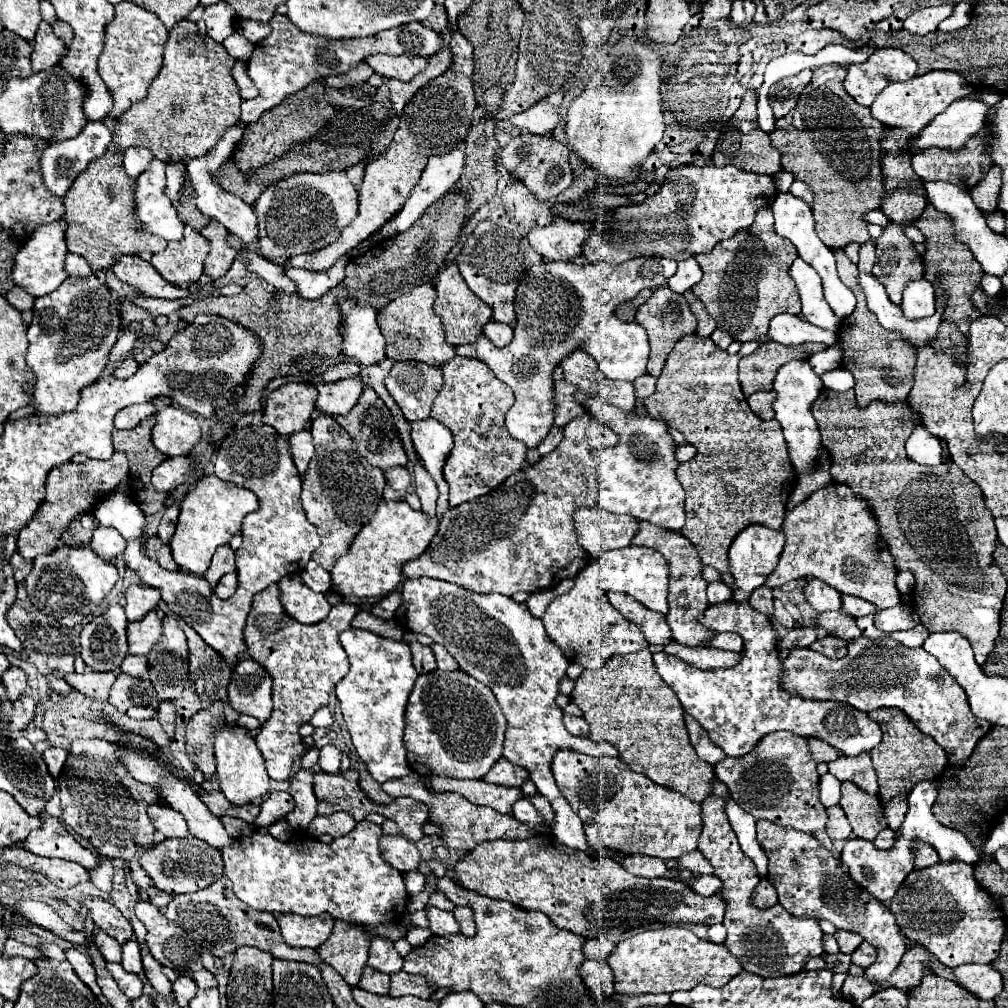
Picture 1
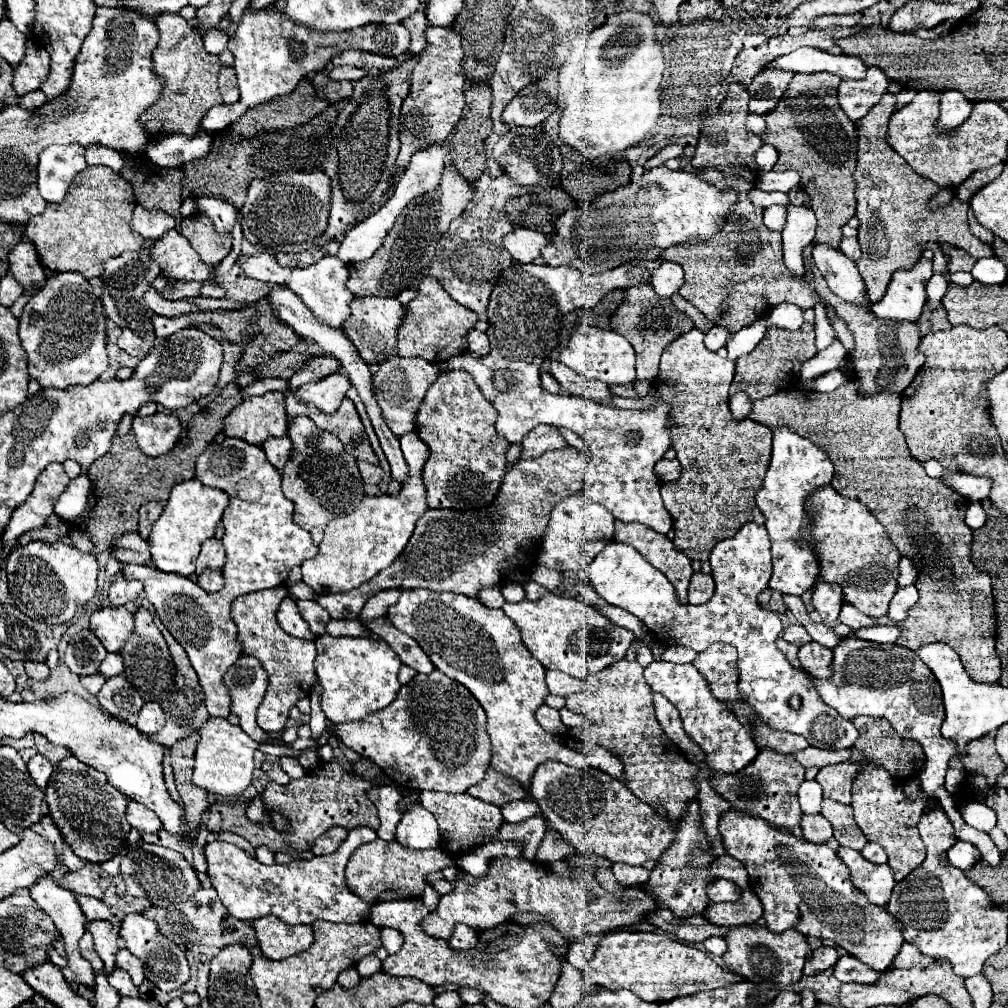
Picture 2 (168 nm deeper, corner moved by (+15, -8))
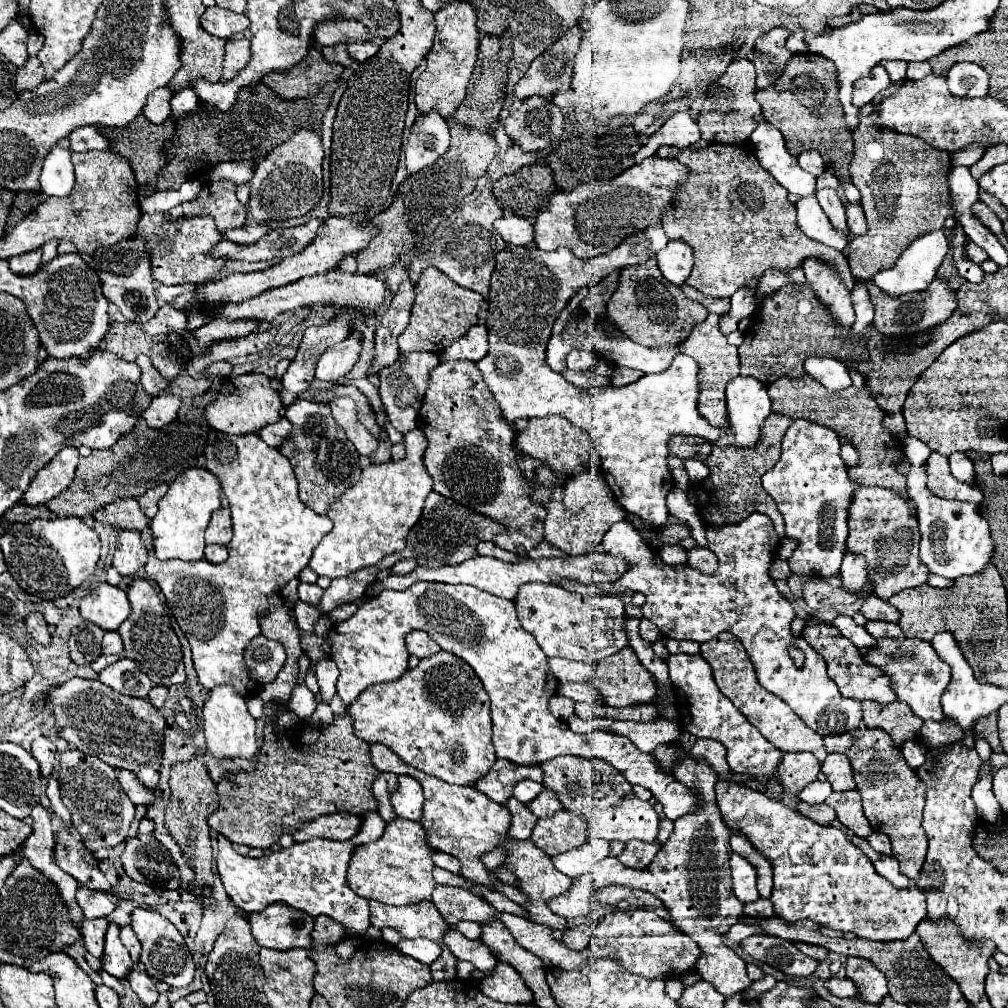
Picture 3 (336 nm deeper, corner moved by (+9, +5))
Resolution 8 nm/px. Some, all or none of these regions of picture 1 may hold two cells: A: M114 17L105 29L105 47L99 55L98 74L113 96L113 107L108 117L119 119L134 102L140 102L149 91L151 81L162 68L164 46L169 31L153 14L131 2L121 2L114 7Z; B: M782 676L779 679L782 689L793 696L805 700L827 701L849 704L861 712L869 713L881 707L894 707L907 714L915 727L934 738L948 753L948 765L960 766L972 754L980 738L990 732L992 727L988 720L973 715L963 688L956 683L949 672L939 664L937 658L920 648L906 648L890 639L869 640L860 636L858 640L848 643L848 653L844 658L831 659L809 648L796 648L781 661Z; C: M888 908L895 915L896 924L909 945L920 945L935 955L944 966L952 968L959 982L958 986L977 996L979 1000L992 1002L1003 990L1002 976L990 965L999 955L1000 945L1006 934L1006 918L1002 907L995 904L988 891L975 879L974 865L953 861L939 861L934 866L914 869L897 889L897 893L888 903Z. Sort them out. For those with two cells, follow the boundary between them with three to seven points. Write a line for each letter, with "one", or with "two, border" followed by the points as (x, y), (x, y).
A: one
B: one
C: two, border (989, 964), (967, 962), (961, 963), (953, 969)

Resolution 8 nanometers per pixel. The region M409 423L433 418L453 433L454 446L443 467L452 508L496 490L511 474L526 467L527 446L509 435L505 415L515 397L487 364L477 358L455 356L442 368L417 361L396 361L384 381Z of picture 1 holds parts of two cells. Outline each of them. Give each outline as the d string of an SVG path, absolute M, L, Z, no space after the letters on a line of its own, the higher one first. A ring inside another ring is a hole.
M455 356L442 367L444 378L441 391L434 400L430 418L438 420L453 433L454 446L443 467L443 475L449 484L448 501L452 508L475 500L496 490L511 474L526 467L527 446L509 435L505 425L505 415L513 406L515 397L511 387L501 382L487 364L477 358Z
M396 361L384 384L409 423L430 417L435 398L441 391L442 368L417 361Z

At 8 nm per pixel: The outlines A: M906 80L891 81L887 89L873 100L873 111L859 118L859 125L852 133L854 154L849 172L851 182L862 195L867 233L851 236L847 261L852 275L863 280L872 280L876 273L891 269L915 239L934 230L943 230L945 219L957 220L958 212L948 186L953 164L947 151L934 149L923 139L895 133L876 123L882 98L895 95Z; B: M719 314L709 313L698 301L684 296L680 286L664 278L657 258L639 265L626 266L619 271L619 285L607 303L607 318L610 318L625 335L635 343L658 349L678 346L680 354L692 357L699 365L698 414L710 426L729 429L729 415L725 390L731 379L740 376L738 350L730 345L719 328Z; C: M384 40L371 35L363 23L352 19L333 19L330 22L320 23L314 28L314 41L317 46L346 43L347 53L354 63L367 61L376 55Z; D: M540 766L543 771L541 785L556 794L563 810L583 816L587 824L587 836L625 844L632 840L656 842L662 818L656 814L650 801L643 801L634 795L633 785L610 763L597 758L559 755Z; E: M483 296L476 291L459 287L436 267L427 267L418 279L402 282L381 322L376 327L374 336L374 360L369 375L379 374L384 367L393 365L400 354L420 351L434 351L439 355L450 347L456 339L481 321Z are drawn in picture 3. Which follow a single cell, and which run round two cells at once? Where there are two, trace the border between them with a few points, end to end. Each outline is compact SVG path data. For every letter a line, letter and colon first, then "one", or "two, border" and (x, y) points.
A: one
B: two, border (709, 313), (692, 329), (677, 345)
C: two, border (347, 44), (349, 42), (369, 40), (379, 45)
D: one
E: two, border (414, 279), (414, 297), (409, 318), (405, 329), (396, 339), (401, 353)

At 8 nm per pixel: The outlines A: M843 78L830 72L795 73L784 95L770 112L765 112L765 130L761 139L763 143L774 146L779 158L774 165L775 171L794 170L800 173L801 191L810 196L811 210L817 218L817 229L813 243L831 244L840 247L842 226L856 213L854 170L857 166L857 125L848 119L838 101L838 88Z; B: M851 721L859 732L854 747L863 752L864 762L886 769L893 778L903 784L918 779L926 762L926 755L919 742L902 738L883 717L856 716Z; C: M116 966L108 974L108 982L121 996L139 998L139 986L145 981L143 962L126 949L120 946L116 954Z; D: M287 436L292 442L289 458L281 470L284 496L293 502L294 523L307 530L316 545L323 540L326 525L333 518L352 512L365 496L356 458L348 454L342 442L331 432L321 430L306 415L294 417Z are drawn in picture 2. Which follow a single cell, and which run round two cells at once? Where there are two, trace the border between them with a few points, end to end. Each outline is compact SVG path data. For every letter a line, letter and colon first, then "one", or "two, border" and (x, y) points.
A: one
B: one
C: two, border (117, 968), (120, 967), (137, 987)
D: one

